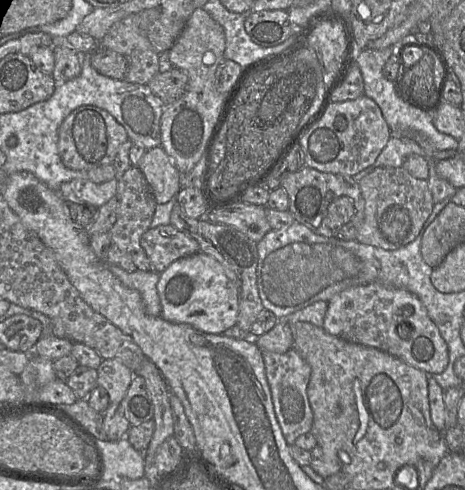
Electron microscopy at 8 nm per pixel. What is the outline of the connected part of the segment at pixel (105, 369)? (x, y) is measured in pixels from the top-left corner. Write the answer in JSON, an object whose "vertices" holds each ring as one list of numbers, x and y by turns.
{"vertices":[[104,359,97,369,97,384,107,392,111,403,124,399,133,377,133,371,119,359]]}

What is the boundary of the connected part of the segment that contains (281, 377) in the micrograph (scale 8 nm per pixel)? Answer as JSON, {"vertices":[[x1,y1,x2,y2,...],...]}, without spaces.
{"vertices":[[295,348,285,353,262,351,262,356,277,421,285,441,293,445,300,435,311,431,313,424,313,412,307,394,311,367]]}

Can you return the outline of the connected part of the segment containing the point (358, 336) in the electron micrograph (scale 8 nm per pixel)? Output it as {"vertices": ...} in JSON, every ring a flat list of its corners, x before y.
{"vertices":[[379,283,355,286,328,302,323,329,348,342,387,352,428,375,441,374,449,362,448,347,422,302,409,291]]}

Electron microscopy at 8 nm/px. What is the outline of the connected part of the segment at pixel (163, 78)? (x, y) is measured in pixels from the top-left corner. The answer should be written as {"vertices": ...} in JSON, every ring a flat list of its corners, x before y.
{"vertices":[[175,67,169,71,158,72,147,84,152,94,159,98,164,106,177,101,187,90,187,74]]}

